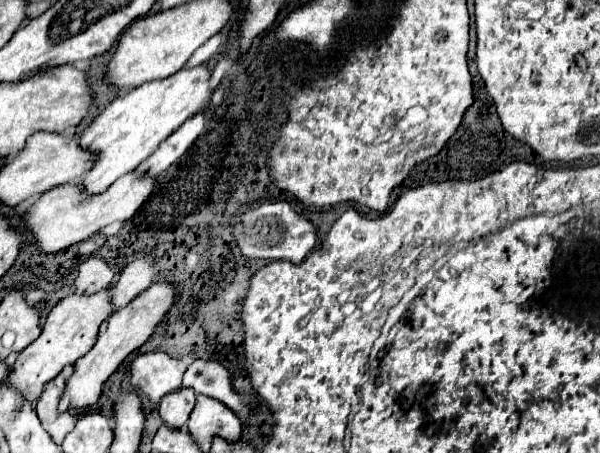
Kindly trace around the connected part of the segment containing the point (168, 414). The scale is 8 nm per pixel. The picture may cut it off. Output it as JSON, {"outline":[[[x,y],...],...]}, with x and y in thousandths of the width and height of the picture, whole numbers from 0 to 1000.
{"outline":[[[305,857],[305,865],[285,865],[285,874],[272,874],[265,887],[265,918],[275,932],[275,940],[302,949],[312,927],[318,905],[325,901],[325,865],[318,857]]]}

